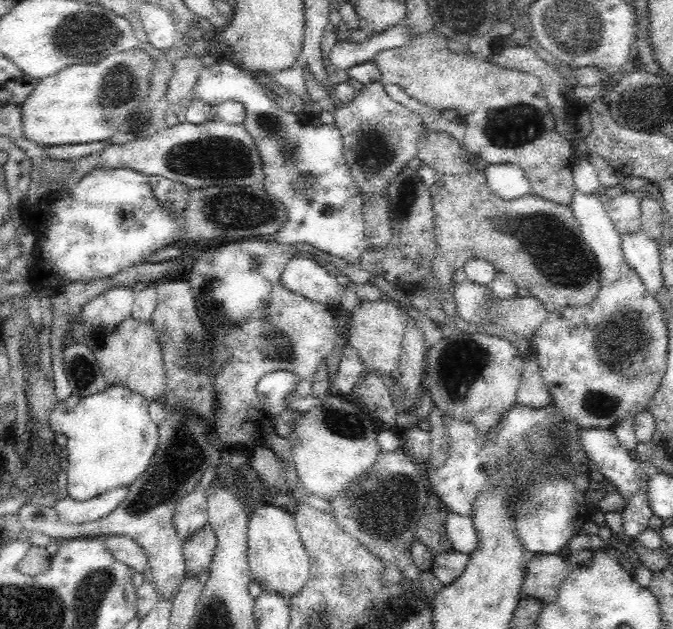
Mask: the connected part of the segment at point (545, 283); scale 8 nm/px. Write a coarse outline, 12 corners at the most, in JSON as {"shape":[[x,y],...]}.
{"shape":[[446,132],[436,173],[437,290],[491,262],[548,312],[588,306],[598,261],[569,205],[503,200]]}

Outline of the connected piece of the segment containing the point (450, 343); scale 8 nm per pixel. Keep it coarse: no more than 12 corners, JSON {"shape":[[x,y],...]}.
{"shape":[[460,332],[428,346],[422,390],[487,434],[516,402],[524,348]]}

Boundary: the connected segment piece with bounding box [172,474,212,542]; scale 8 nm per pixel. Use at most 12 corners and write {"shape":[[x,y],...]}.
{"shape":[[206,474],[172,514],[179,540],[207,523]]}

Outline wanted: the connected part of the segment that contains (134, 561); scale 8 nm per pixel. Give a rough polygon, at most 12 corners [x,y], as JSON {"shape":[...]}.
{"shape":[[110,535],[106,549],[132,573],[149,572],[148,557],[132,538]]}

